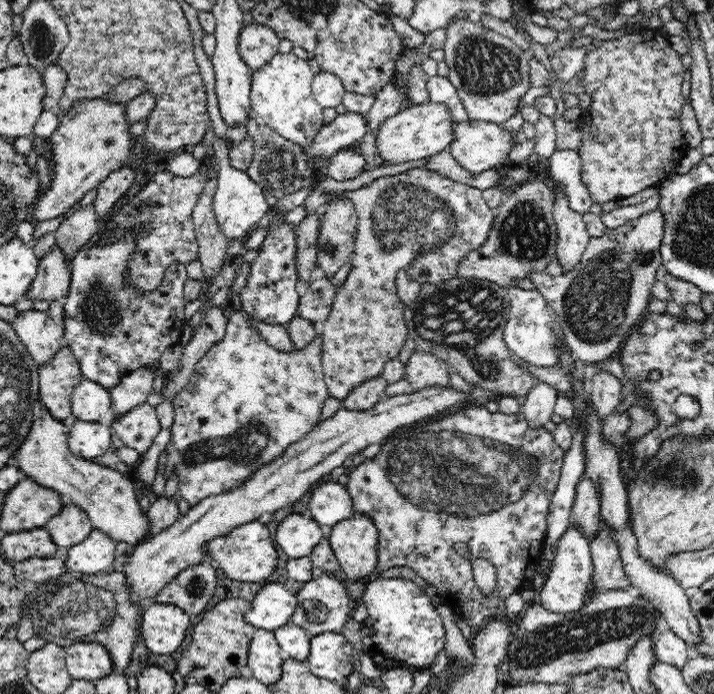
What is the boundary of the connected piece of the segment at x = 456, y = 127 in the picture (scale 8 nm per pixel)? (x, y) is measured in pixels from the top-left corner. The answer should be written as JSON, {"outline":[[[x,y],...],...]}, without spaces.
{"outline":[[[466,119],[465,121],[452,121],[451,127],[453,139],[449,144],[448,151],[472,173],[484,172],[506,165],[505,161],[509,158],[510,152],[522,140],[522,131],[519,130],[516,133],[516,131],[509,130],[504,123]]]}

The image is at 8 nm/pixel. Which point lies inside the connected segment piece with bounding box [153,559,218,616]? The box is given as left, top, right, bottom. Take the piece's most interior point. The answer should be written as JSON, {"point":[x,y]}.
{"point":[192,589]}

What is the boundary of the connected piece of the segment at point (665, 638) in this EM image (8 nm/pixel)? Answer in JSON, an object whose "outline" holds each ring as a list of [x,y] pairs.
{"outline":[[[671,629],[662,631],[658,635],[657,640],[654,641],[653,651],[657,661],[670,664],[680,671],[684,669],[686,661],[691,656],[684,639]]]}

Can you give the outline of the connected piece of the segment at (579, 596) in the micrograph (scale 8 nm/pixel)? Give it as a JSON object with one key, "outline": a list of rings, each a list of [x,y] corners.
{"outline":[[[571,522],[568,530],[559,539],[559,544],[554,546],[551,569],[546,575],[546,583],[541,593],[536,598],[544,608],[556,613],[565,613],[574,612],[584,604],[593,571],[590,544],[591,540],[585,536],[585,528]]]}

